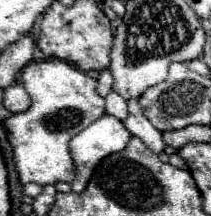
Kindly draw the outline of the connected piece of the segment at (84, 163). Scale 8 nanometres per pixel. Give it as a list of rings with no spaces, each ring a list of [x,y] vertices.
[[[103,115],[99,121],[79,131],[69,141],[71,157],[75,161],[75,181],[71,183],[71,189],[75,193],[81,193],[97,163],[111,153],[123,151],[129,139],[131,133],[117,117],[111,115]]]

